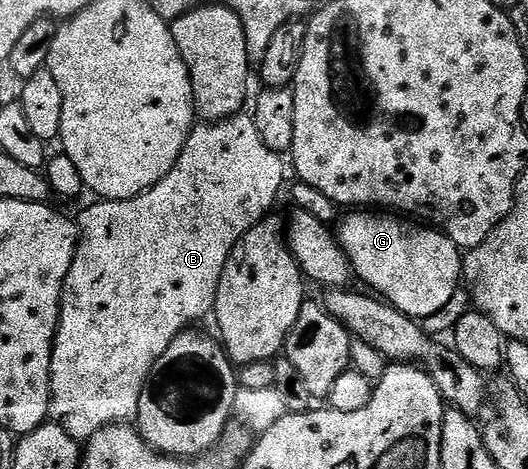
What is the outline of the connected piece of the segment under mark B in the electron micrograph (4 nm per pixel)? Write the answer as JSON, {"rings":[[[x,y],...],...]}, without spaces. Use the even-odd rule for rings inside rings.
{"rings":[[[250,114],[230,115],[228,119],[207,121],[196,126],[185,141],[181,157],[177,157],[173,169],[169,169],[169,173],[165,173],[165,177],[161,177],[161,181],[157,181],[157,185],[153,185],[145,193],[132,199],[95,201],[92,207],[85,208],[77,215],[79,244],[73,265],[65,277],[59,306],[59,328],[55,334],[55,347],[51,351],[51,415],[54,422],[60,423],[74,439],[92,439],[101,429],[111,427],[114,423],[127,423],[138,416],[143,386],[161,353],[165,353],[165,349],[173,345],[177,336],[195,325],[198,319],[203,319],[206,315],[208,318],[214,312],[217,285],[221,285],[221,273],[225,269],[225,261],[229,261],[229,253],[233,253],[237,241],[245,232],[253,229],[253,225],[260,223],[265,216],[272,214],[274,207],[271,206],[278,201],[279,190],[283,187],[283,163],[285,167],[284,156],[269,149],[265,141],[261,141],[261,133],[257,133],[257,125]]]}

